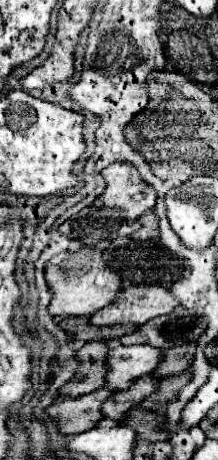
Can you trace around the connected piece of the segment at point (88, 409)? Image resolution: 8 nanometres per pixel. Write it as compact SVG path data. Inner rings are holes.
M101 387L81 397L65 397L51 405L47 413L59 421L63 435L77 435L87 429L93 429L103 419L101 403L107 401L111 393L113 391Z

